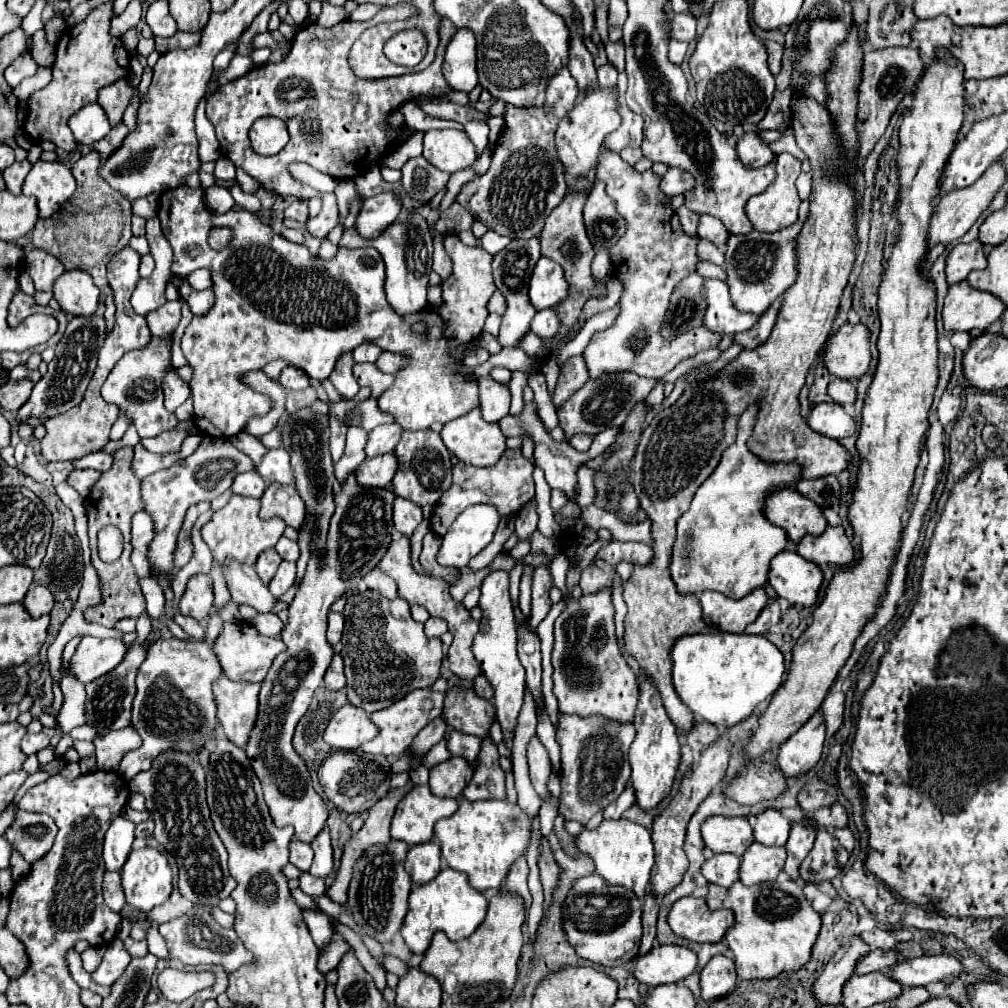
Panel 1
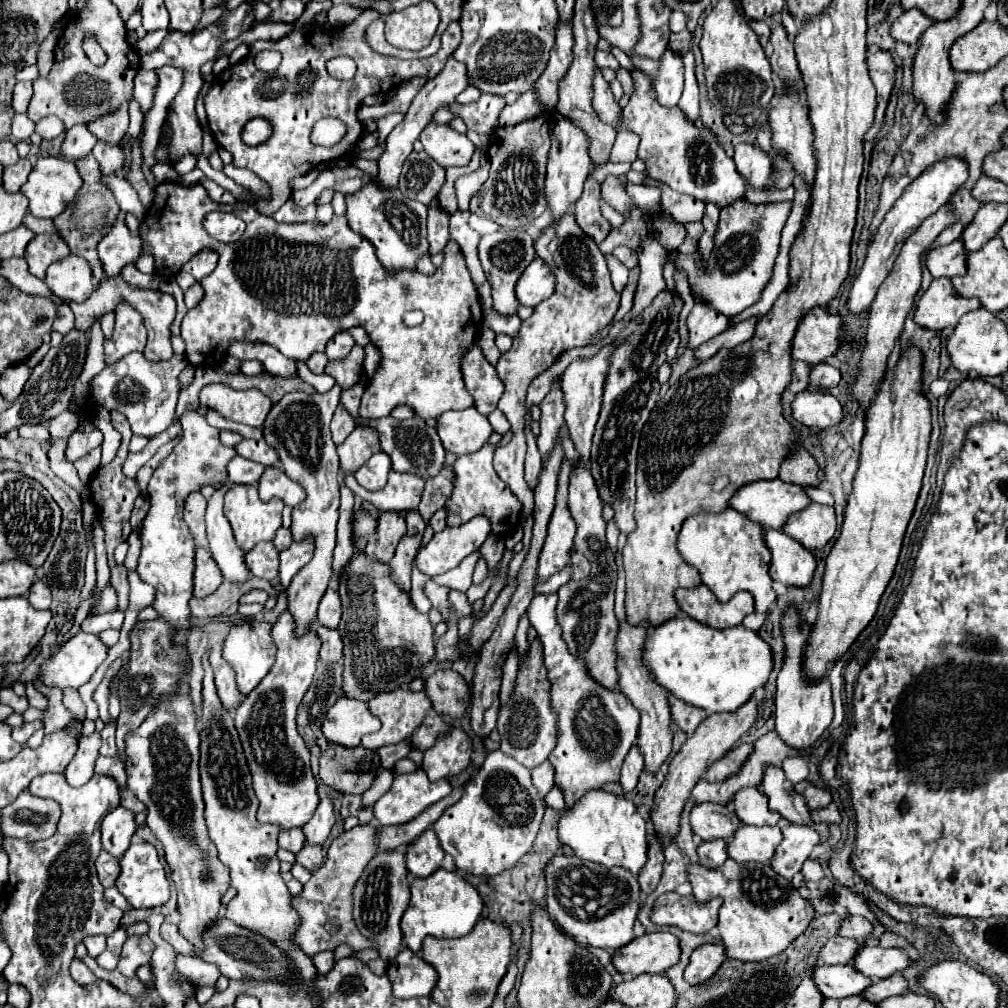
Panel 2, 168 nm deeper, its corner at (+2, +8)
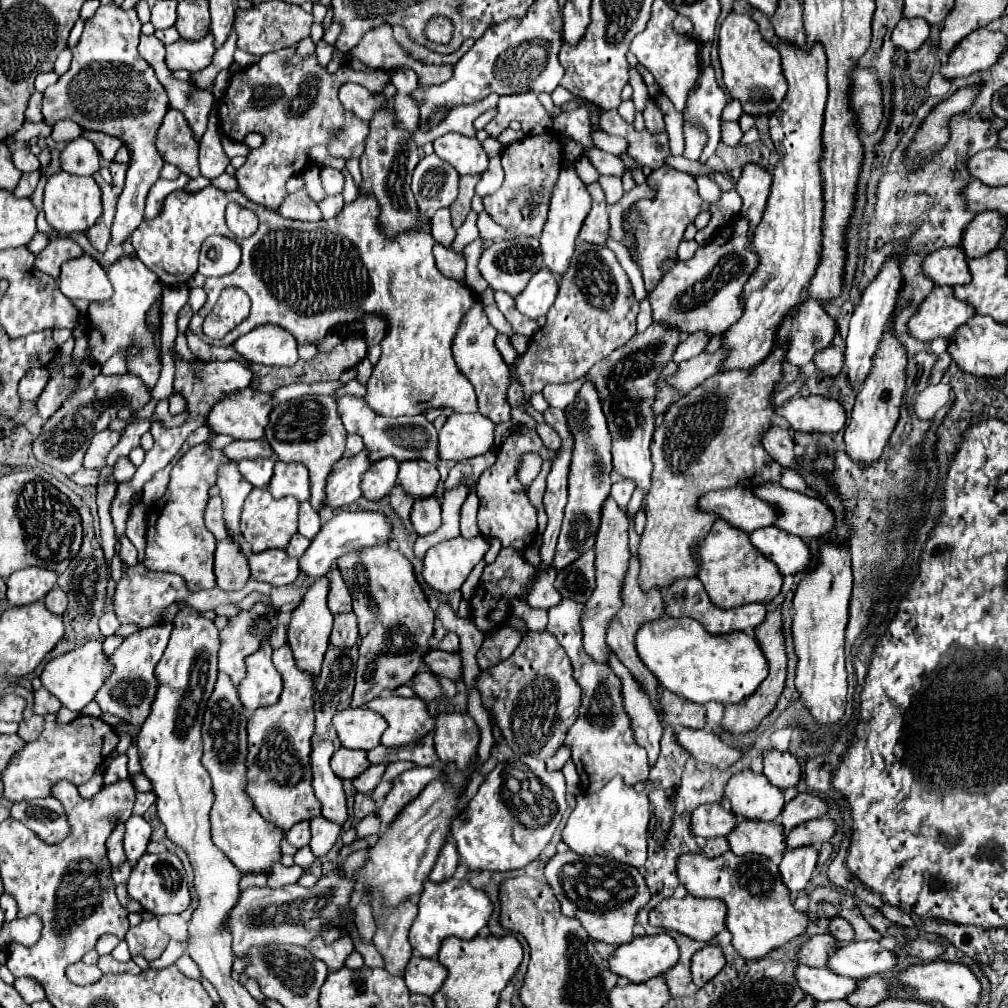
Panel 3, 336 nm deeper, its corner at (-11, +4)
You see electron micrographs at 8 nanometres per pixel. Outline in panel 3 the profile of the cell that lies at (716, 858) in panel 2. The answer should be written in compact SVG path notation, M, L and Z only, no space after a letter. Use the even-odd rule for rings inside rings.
M713 837L713 839L707 839L707 843L705 843L705 847L701 851L707 857L717 857L717 855L729 851L729 843L727 843L725 837Z

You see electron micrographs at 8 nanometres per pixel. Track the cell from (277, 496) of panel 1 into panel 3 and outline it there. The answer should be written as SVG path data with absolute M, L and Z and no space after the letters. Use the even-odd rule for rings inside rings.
M275 463L275 473L269 481L269 491L273 497L287 497L293 495L299 501L307 501L311 497L309 493L309 473L303 463Z

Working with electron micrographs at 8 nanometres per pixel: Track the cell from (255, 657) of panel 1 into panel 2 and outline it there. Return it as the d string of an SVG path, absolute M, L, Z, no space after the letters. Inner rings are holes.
M260 619L254 621L250 625L232 625L226 639L224 639L224 649L222 649L222 657L230 663L230 667L236 671L236 681L238 681L238 689L242 689L244 695L248 695L258 683L260 679L268 673L268 669L274 663L274 655L276 655L276 645L272 641L270 635L270 623Z

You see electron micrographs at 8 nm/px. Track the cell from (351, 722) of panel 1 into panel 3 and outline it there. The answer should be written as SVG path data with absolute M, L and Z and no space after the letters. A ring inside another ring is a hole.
M349 707L333 717L333 727L337 729L343 747L369 751L379 745L379 739L385 731L385 719L371 709Z

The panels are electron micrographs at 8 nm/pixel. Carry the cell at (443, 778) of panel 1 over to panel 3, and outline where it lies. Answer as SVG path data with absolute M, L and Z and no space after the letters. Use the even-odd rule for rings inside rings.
M439 713L435 717L435 751L441 763L455 761L465 769L477 755L479 729L465 713Z

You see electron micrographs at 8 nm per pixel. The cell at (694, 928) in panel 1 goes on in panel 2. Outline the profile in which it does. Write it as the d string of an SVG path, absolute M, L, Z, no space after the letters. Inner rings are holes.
M672 891L656 899L652 921L656 925L674 925L692 933L708 933L718 923L720 905L720 899L696 903L692 895L678 895Z

